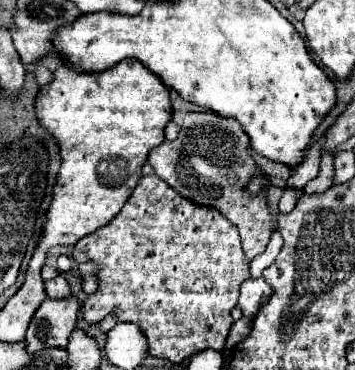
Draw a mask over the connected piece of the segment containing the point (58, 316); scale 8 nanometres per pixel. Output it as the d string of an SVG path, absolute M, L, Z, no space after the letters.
M45 299L35 311L27 329L27 351L35 353L47 347L67 347L67 339L79 319L79 299Z

